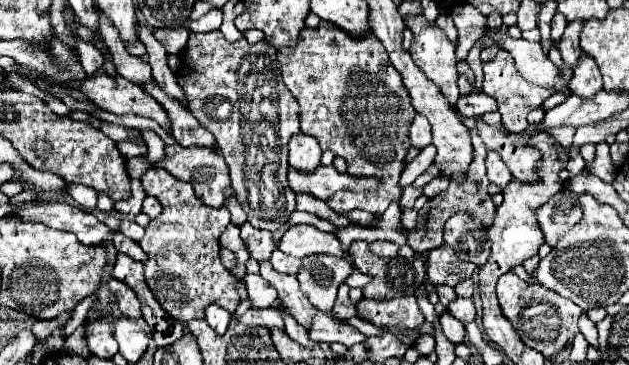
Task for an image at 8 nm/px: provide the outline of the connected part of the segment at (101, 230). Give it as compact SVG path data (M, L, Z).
M30 202L28 208L16 214L16 218L28 222L42 222L54 230L74 232L76 238L86 246L100 246L110 242L114 230L110 230L104 222L100 222L92 212L82 208L64 204L64 202L50 202L50 204L34 204Z

